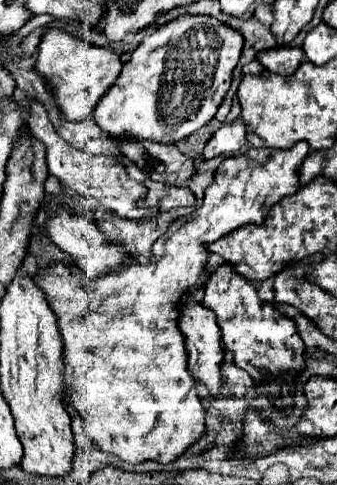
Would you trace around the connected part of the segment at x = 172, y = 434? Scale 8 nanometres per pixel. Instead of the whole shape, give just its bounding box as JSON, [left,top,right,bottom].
[32,141,308,465]

